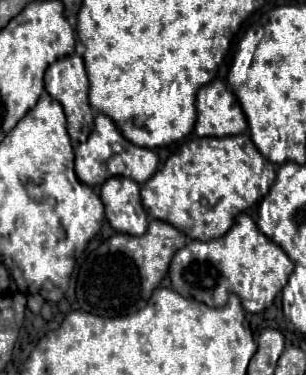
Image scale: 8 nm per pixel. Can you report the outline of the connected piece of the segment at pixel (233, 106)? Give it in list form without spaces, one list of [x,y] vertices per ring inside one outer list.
[[[219,79],[201,87],[195,107],[195,131],[199,137],[225,137],[247,131],[247,119],[235,93]]]

